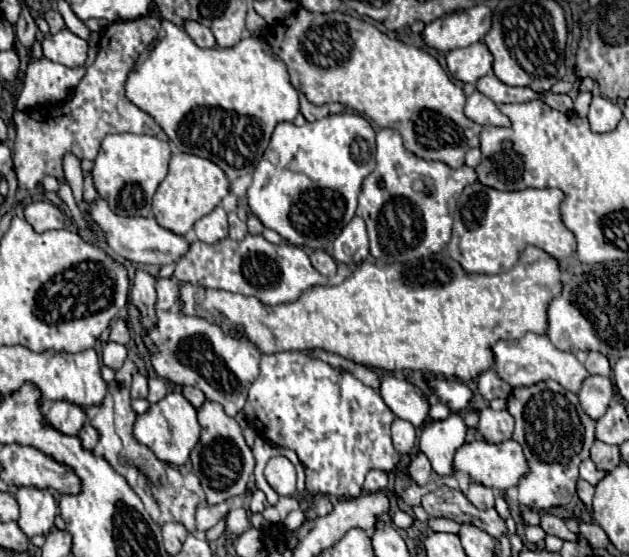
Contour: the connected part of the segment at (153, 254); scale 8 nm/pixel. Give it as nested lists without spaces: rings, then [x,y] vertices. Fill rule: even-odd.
[[[104,199],[96,201],[96,205],[90,211],[90,217],[104,231],[106,243],[110,245],[110,249],[116,255],[120,255],[120,257],[124,257],[132,263],[168,265],[168,263],[174,263],[182,255],[188,253],[188,247],[190,247],[188,239],[184,235],[176,235],[176,233],[160,227],[154,217],[146,219],[146,217],[120,217],[120,215],[114,215]]]

